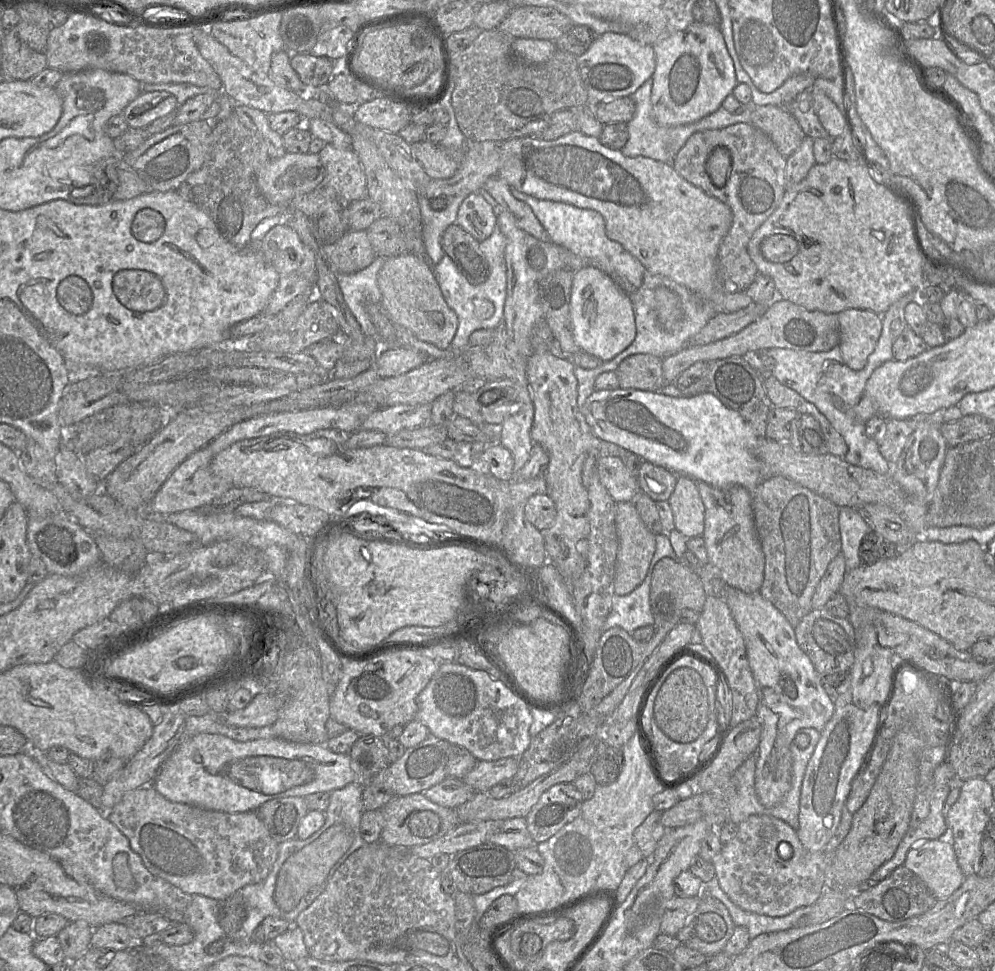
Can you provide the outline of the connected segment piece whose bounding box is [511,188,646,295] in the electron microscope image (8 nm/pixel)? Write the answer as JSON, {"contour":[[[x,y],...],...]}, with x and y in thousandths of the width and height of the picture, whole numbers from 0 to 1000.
{"contour":[[[514,194],[514,198],[520,206],[534,215],[550,239],[552,248],[567,254],[576,263],[592,270],[595,275],[610,282],[631,304],[634,303],[634,299],[643,296],[649,277],[623,250],[610,244],[607,226],[601,218],[570,209],[540,205],[518,194]]]}

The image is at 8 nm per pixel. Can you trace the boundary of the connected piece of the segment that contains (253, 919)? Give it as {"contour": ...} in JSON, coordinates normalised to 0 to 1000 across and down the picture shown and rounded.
{"contour":[[[354,805],[334,815],[326,850],[310,864],[296,863],[282,868],[269,902],[261,909],[250,910],[237,919],[247,929],[248,943],[243,959],[248,964],[253,966],[256,957],[270,943],[286,946],[295,953],[299,942],[327,917],[337,896],[353,878],[368,869],[362,857],[365,808]]]}

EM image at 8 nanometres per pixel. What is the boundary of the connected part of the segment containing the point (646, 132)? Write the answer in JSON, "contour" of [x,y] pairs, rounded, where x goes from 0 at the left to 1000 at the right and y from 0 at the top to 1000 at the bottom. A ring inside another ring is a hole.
{"contour":[[[655,81],[649,82],[633,99],[638,106],[638,116],[635,123],[630,126],[631,145],[623,154],[623,157],[629,162],[635,163],[645,161],[655,165],[675,168],[683,153],[688,149],[689,145],[695,138],[708,134],[725,133],[740,127],[754,127],[755,118],[761,110],[761,108],[753,105],[751,107],[747,107],[737,116],[734,116],[724,110],[719,115],[701,126],[678,131],[667,131],[660,128],[656,119],[654,107],[655,88]]]}

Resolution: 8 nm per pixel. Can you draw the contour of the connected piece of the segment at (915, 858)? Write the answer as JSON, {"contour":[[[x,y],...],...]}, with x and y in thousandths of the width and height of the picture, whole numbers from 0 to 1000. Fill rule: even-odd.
{"contour":[[[945,864],[917,872],[908,892],[920,899],[942,927],[956,923],[971,904],[957,869]]]}

